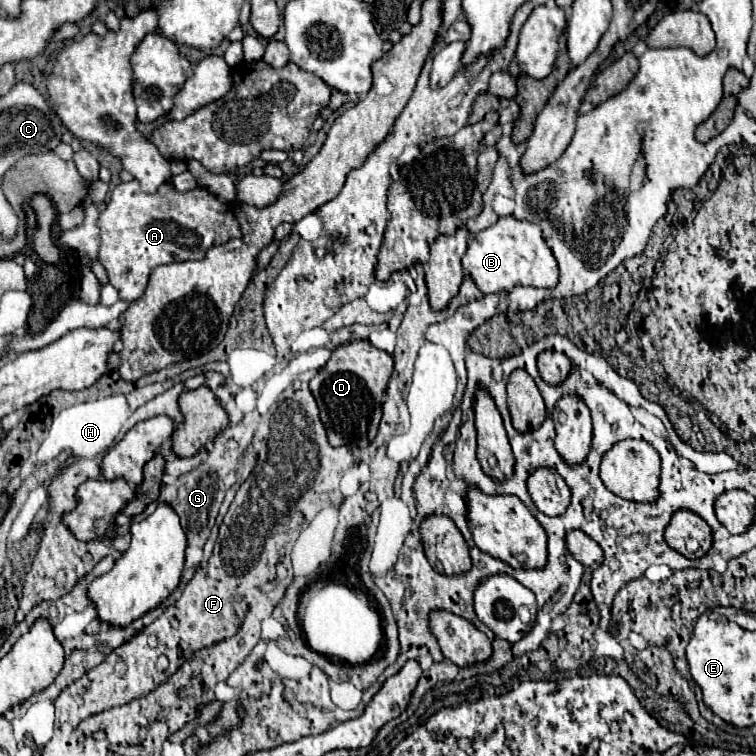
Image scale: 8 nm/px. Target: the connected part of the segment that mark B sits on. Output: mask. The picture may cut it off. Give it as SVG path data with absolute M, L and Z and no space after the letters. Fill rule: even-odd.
M505 216L497 224L477 232L463 256L463 268L469 270L483 294L509 292L515 286L555 288L559 280L557 262L541 236L541 228L525 220L513 220L513 216Z

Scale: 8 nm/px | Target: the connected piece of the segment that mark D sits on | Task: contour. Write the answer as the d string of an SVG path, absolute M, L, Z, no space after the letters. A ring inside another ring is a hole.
M349 342L333 350L331 360L317 372L309 388L317 400L321 422L331 446L367 448L377 436L381 420L381 398L393 372L393 358L371 342Z

